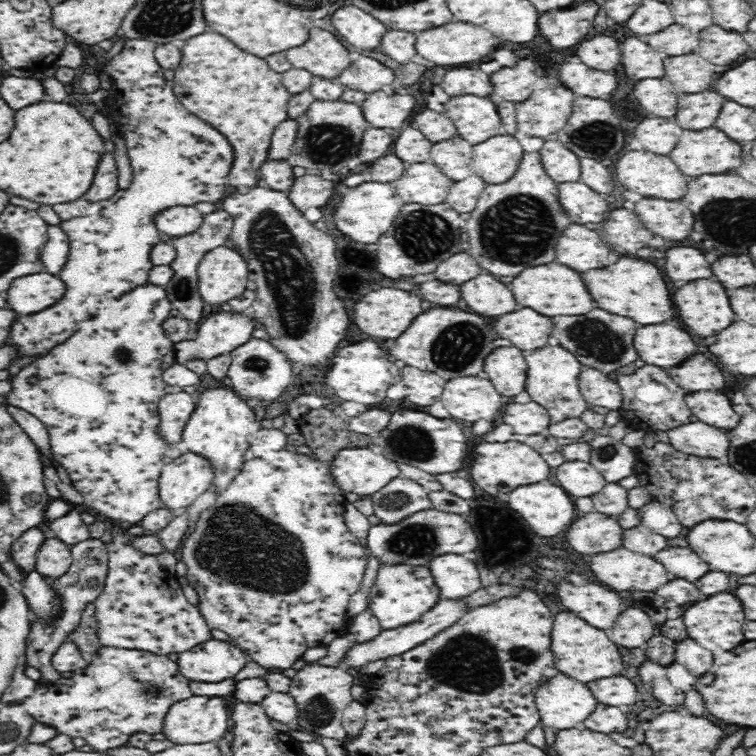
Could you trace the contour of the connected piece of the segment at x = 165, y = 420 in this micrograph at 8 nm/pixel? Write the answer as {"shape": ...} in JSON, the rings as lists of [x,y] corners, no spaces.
{"shape":[[[184,390],[176,393],[166,393],[158,403],[158,410],[161,416],[159,432],[170,445],[180,445],[182,434],[186,423],[190,420],[197,405],[197,396]]]}

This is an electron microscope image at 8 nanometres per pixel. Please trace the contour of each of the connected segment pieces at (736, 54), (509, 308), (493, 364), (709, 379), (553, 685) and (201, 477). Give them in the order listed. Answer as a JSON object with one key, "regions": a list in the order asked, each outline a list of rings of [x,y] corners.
{"regions":[[[[713,24],[700,32],[697,50],[702,58],[721,67],[732,66],[734,60],[744,58],[744,54],[749,52],[749,46],[744,42],[742,33],[724,30]]],[[[478,276],[462,284],[460,290],[466,306],[482,316],[500,316],[522,308],[514,302],[510,288],[490,276]]],[[[514,346],[498,348],[484,358],[483,375],[492,381],[501,395],[516,396],[524,392],[526,372],[524,354]]],[[[702,354],[690,356],[686,362],[674,366],[668,370],[674,382],[688,392],[698,392],[698,390],[720,390],[724,384],[724,376],[720,374],[720,368],[710,362]]],[[[560,672],[539,686],[533,697],[541,725],[556,731],[579,727],[599,703],[583,682]]],[[[185,452],[166,463],[159,480],[163,506],[172,512],[191,507],[195,500],[213,485],[214,472],[206,458]]]]}

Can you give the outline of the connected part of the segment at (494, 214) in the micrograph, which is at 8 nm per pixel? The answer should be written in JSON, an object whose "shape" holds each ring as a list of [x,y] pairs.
{"shape":[[[539,152],[523,154],[518,170],[502,184],[488,185],[478,197],[470,218],[466,221],[465,232],[470,236],[468,254],[472,254],[478,264],[496,276],[518,276],[524,268],[552,262],[556,256],[556,242],[564,228],[570,224],[570,216],[558,200],[557,183],[542,166]]]}

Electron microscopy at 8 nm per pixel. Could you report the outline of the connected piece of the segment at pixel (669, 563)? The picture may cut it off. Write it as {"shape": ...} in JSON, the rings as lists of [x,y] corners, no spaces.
{"shape":[[[668,546],[658,552],[658,554],[655,554],[654,558],[656,558],[658,562],[661,562],[670,574],[674,574],[674,579],[687,579],[692,583],[702,578],[708,570],[711,570],[706,562],[704,562],[690,547]]]}

